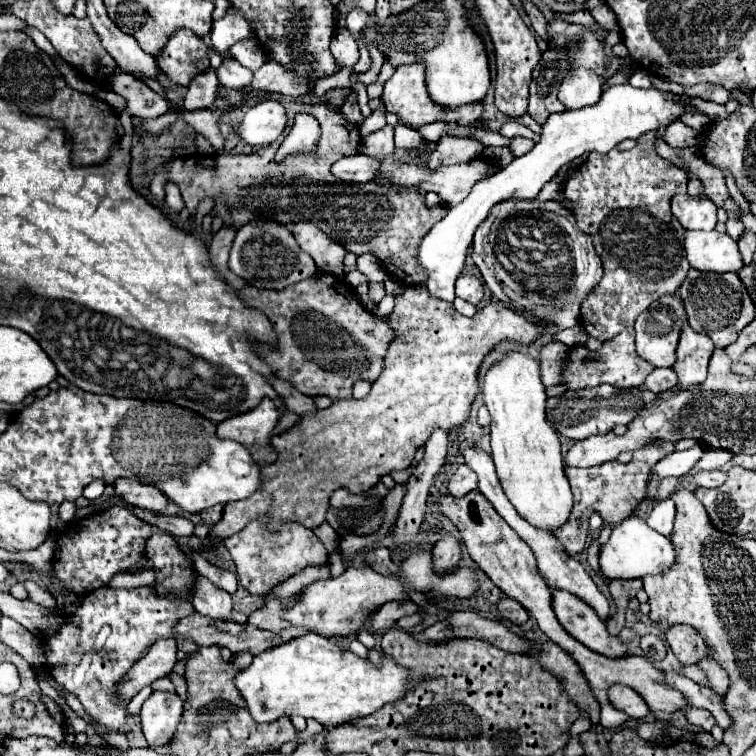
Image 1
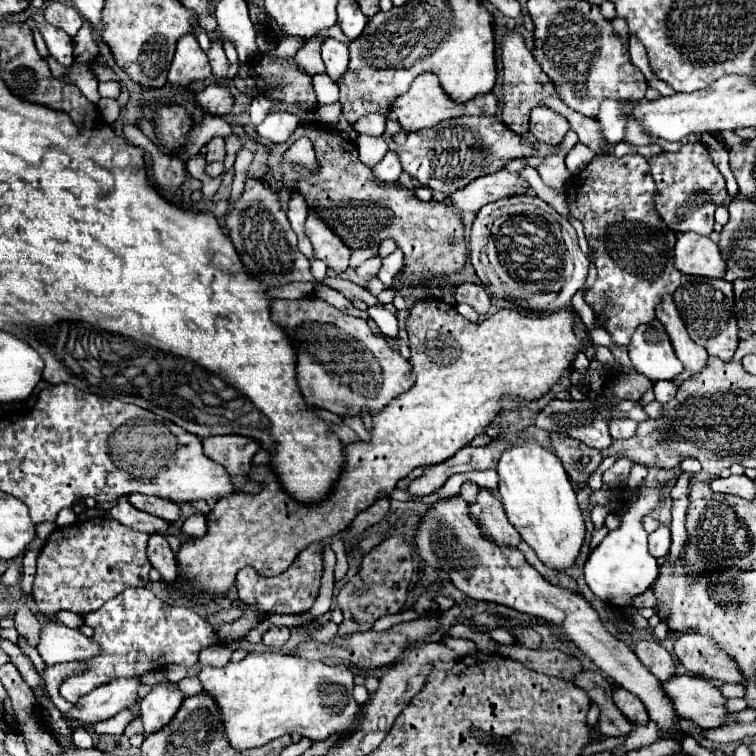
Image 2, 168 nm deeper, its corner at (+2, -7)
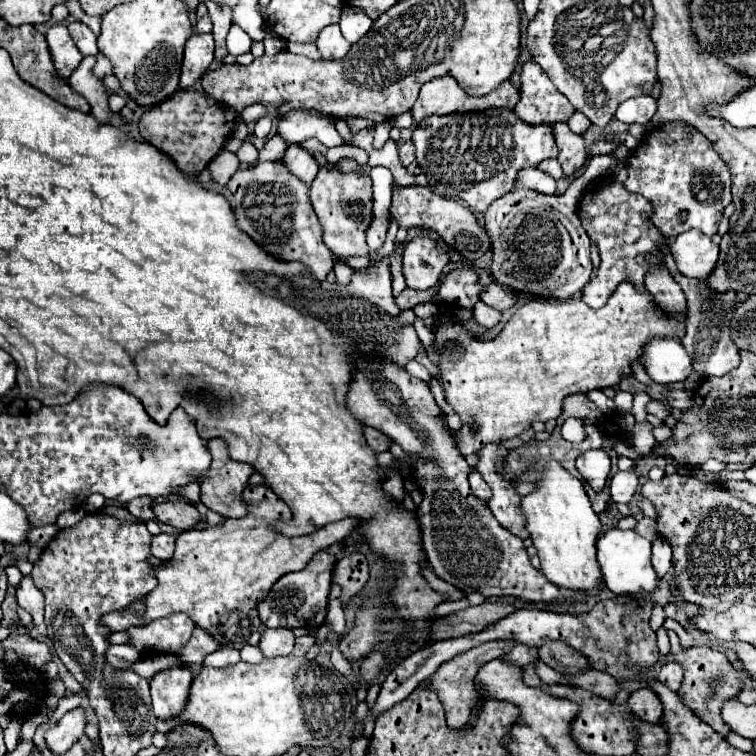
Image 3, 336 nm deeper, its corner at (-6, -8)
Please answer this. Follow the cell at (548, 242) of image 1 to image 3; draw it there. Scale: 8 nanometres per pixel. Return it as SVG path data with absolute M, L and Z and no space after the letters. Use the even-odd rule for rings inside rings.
M574 186L558 196L512 190L484 212L484 230L492 244L490 276L514 292L538 298L572 300L590 280L590 238L578 218L578 200L586 188Z

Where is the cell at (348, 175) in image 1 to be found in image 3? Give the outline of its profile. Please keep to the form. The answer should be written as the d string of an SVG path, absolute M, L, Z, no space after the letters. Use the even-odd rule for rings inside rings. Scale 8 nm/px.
M404 142L400 146L398 154L400 154L400 166L402 168L408 168L414 162L414 144L412 142Z

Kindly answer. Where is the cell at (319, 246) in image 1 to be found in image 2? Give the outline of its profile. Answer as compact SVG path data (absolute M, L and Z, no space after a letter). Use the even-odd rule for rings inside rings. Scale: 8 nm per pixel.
M308 213L306 217L306 235L314 245L314 257L326 261L330 269L334 269L338 275L348 269L350 261L350 249L344 245L344 241L318 217L318 213Z

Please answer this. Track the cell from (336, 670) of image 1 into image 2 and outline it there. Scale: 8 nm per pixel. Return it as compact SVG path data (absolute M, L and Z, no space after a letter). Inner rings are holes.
M266 651L248 653L246 659L224 667L202 667L198 679L202 689L216 701L226 737L236 751L262 747L290 733L322 741L330 733L352 725L358 711L350 695L354 689L354 675L348 665L328 667L322 661Z

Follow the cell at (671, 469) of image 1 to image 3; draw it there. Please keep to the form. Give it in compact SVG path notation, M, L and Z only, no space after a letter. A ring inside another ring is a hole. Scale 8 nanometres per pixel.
M608 530L598 540L598 562L604 586L614 594L650 594L660 582L650 562L650 540L642 538L634 530Z

